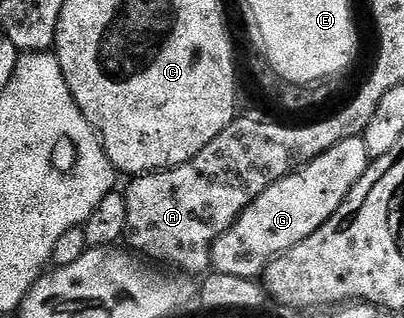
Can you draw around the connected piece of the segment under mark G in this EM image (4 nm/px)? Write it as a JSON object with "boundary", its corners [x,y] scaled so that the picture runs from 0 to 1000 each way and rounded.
{"boundary":[[[879,428],[856,434],[856,447],[837,447],[837,459],[817,459],[807,484],[787,484],[787,497],[735,541],[678,572],[678,585],[639,610],[639,623],[599,660],[579,711],[530,761],[525,843],[550,862],[579,862],[579,874],[634,881],[681,805],[696,805],[708,786],[738,774],[738,761],[767,748],[777,723],[829,673],[896,547],[906,547],[913,513],[899,428]]]}

